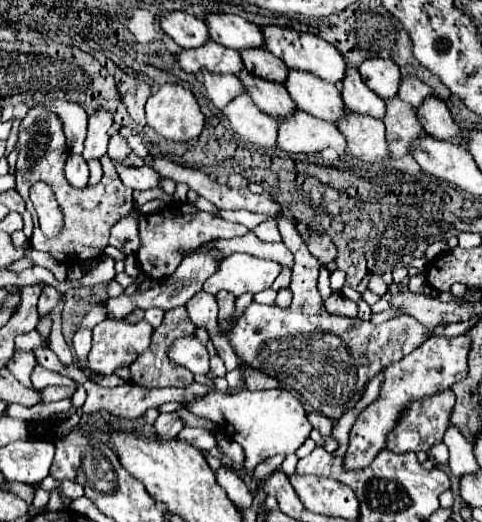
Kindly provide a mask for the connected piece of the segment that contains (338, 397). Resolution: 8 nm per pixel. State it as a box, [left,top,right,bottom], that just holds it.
[215,215,429,421]

